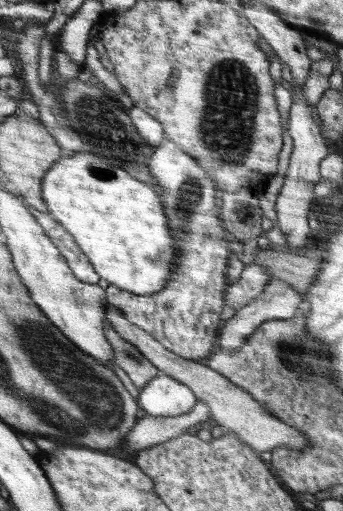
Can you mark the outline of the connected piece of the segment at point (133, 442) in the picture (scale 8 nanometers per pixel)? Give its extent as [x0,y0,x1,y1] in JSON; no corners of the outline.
[123,401,210,452]

